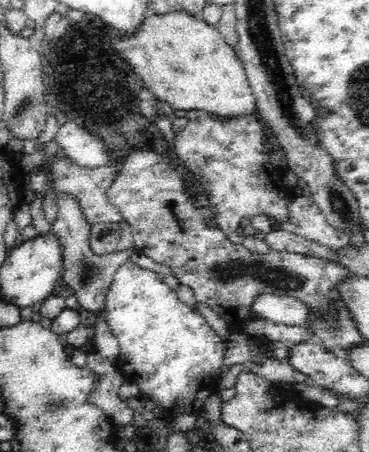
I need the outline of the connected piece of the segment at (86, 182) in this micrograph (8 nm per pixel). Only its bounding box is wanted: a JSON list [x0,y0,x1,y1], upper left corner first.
[51,157,123,224]

